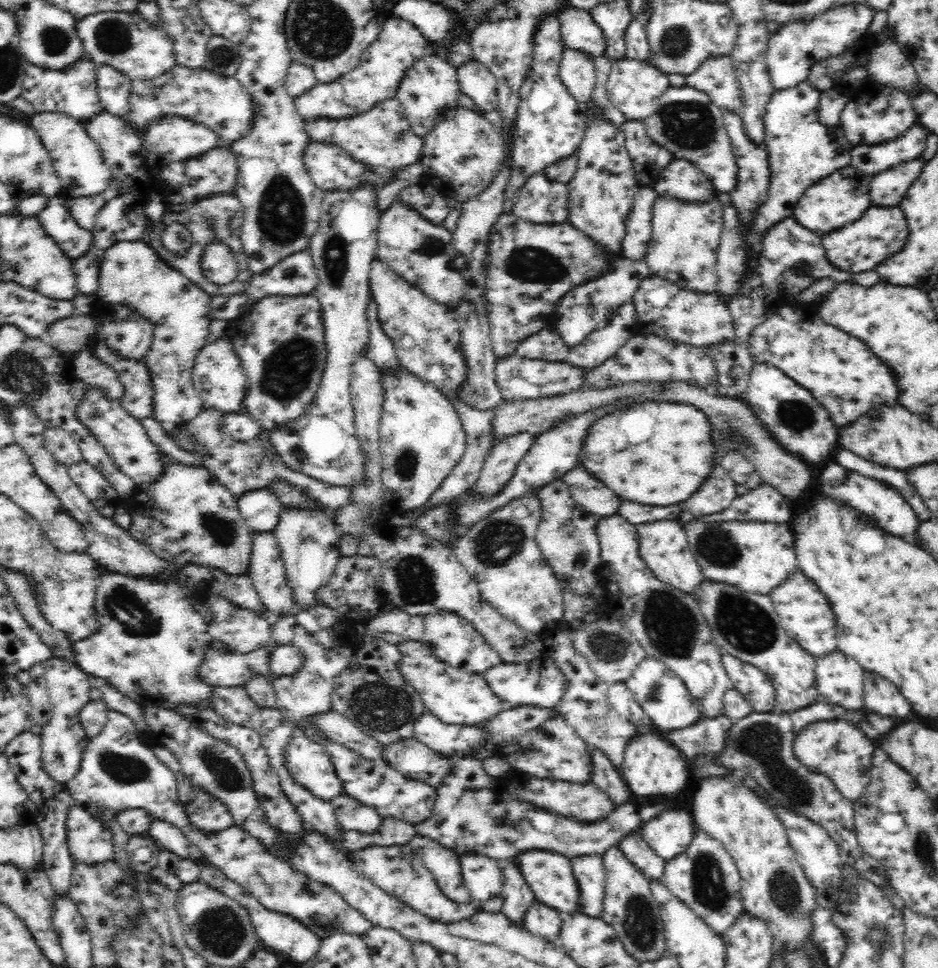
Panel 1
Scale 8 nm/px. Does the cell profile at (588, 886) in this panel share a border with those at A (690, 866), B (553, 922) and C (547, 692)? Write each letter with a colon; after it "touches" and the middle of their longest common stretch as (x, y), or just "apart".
A: apart
B: apart
C: apart

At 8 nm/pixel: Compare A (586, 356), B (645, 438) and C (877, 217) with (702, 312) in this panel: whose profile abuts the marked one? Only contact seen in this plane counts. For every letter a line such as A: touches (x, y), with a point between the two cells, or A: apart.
A: touches (634, 311)
B: apart
C: apart

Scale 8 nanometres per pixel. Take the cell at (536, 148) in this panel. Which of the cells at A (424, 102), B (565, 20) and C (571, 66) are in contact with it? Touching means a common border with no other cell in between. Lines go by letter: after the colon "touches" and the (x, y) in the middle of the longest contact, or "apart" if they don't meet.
A: apart
B: touches (559, 32)
C: touches (563, 83)

